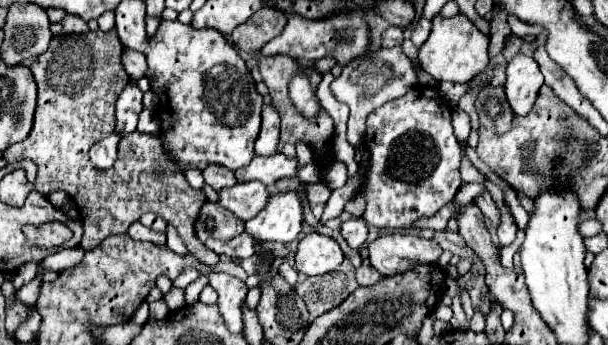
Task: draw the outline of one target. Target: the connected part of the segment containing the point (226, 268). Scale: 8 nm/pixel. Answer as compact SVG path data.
M224 260L224 262L220 262L216 268L212 268L212 270L216 270L216 272L226 272L226 274L232 274L232 276L236 276L236 278L240 278L240 280L246 280L248 278L248 274L238 266L238 264L234 264L234 262L230 262L230 260Z

